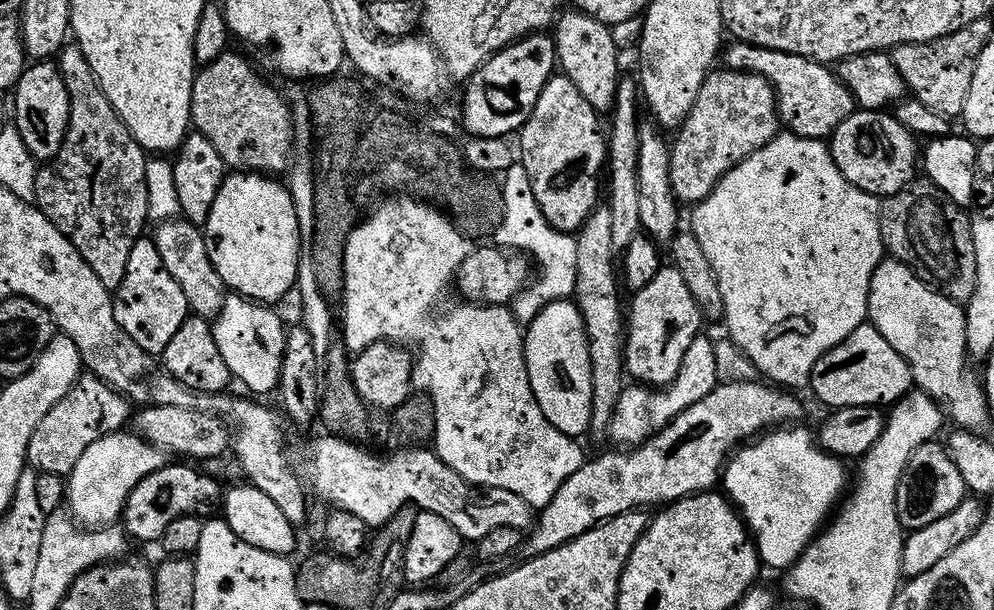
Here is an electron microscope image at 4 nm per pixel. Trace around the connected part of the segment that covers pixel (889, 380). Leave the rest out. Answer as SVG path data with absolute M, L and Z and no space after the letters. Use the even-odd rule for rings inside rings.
M871 322L860 324L849 336L842 338L842 342L822 353L818 362L814 362L810 377L810 389L822 403L828 404L829 409L842 406L891 406L908 395L913 384L912 371L908 369L902 354L898 354L898 350L894 350L894 346L890 346L882 334L878 334Z

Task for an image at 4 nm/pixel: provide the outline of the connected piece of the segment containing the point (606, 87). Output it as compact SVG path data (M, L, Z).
M568 8L557 15L554 29L552 37L556 41L559 71L578 86L579 93L594 109L611 109L616 97L616 81L621 75L618 50L611 27L584 12Z

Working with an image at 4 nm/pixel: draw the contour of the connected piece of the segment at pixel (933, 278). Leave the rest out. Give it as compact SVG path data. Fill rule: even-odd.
M918 178L880 203L879 230L885 251L906 264L916 276L959 304L967 303L976 285L972 220L936 184Z

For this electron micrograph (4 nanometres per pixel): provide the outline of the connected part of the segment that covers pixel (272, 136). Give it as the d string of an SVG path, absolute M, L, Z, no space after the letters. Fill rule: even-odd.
M225 50L214 62L203 65L192 78L192 123L222 154L225 165L232 170L247 170L261 174L280 174L289 167L293 155L293 123L289 101L280 97L272 84L267 84L238 53Z

